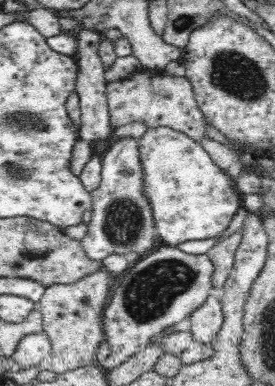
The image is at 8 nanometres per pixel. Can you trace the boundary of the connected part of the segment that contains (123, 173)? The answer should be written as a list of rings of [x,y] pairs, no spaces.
[[[118,140],[103,153],[101,181],[98,188],[91,192],[91,209],[92,216],[85,224],[86,235],[81,243],[92,259],[102,261],[110,254],[145,256],[158,246],[152,203],[144,187],[138,140]]]

